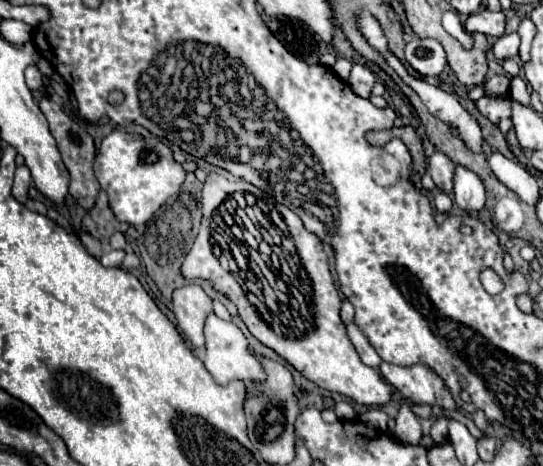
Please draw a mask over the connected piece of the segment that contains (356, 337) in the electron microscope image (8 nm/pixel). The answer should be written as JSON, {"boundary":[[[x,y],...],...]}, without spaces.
{"boundary":[[[350,323],[346,329],[348,329],[348,337],[350,337],[352,345],[356,347],[356,351],[358,351],[358,355],[360,355],[362,363],[376,369],[376,367],[382,363],[382,357],[374,351],[374,347],[372,347],[372,345],[368,343],[368,339],[358,331],[358,327],[356,327],[354,323]]]}

